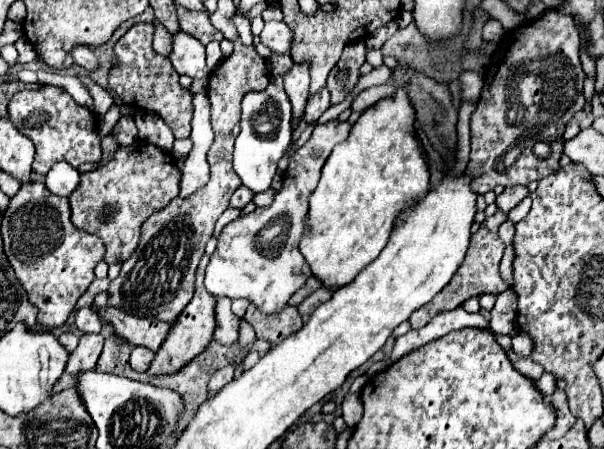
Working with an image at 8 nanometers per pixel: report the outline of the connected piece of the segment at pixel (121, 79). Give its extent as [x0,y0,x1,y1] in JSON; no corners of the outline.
[108,24,192,138]

